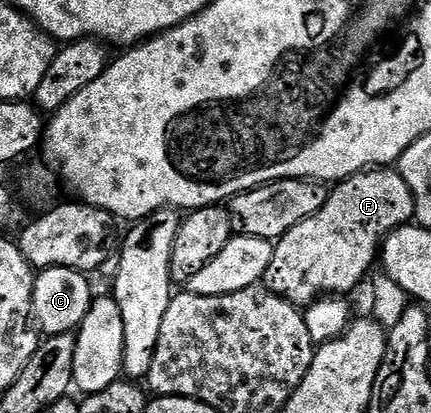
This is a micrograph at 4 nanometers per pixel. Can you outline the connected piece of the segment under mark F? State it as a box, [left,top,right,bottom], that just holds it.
[263,167,415,307]

